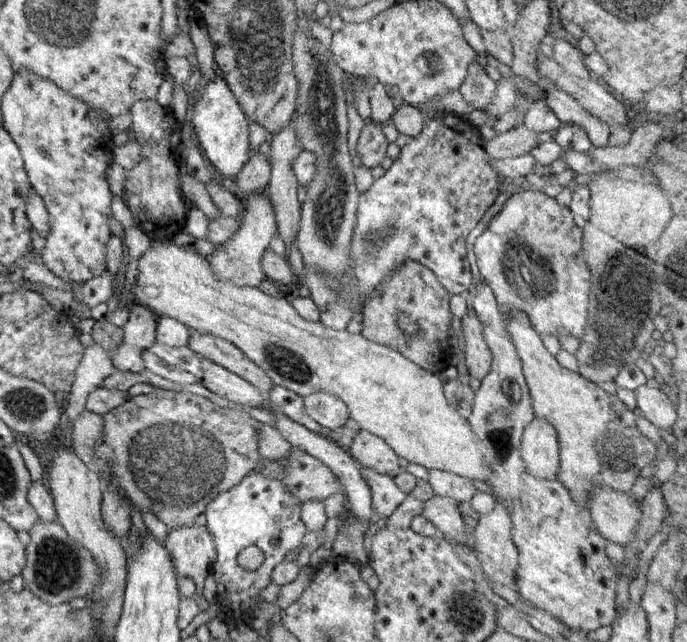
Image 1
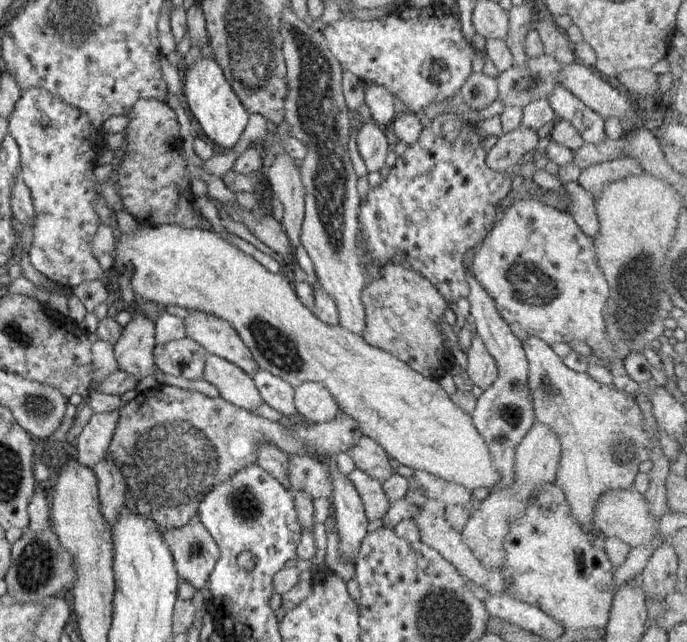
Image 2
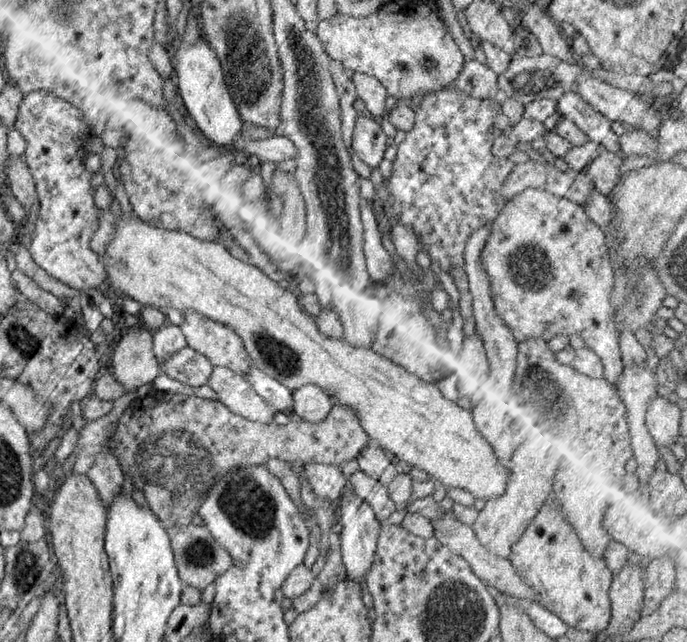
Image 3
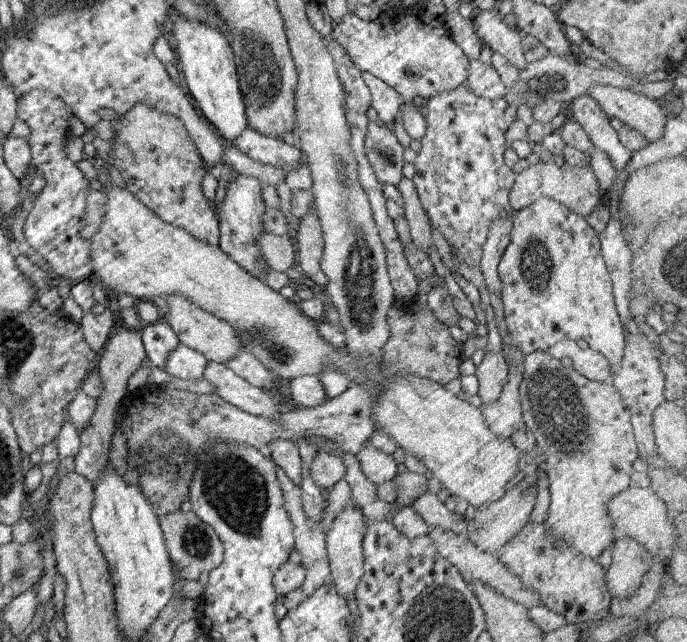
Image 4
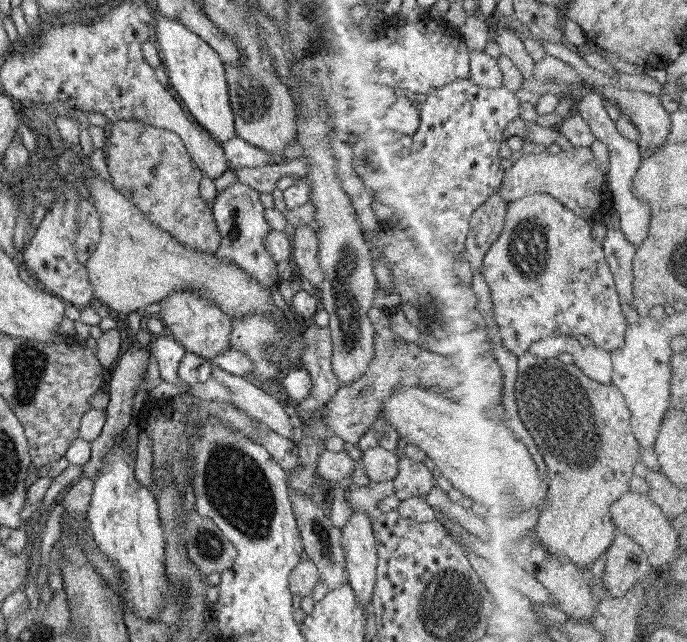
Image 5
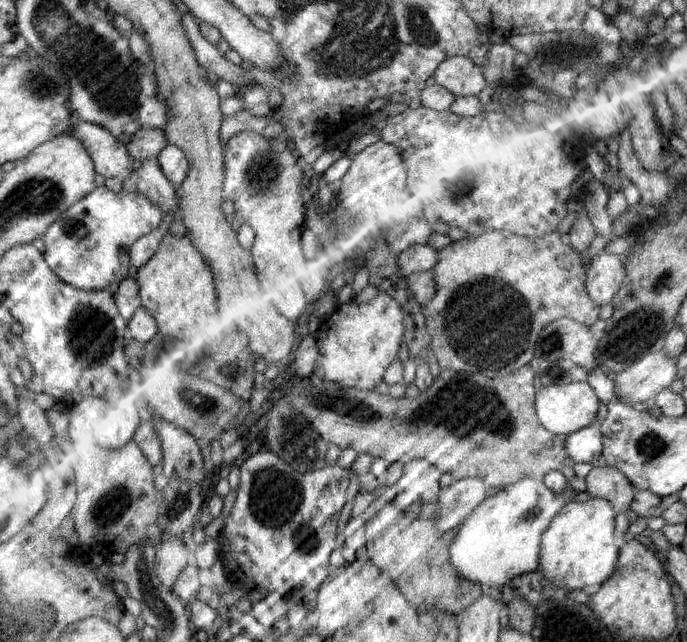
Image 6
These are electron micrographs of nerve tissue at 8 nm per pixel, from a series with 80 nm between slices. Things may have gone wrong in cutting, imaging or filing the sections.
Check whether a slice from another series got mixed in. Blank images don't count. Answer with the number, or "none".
6

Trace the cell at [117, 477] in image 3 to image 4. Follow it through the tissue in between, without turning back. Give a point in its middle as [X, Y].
[123, 354]

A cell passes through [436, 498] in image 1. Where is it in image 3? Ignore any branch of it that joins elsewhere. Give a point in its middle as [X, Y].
[499, 575]

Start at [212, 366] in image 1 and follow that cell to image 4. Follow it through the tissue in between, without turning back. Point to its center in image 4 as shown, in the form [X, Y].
[237, 393]

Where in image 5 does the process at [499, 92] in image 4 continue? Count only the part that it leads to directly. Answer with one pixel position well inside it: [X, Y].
[484, 73]

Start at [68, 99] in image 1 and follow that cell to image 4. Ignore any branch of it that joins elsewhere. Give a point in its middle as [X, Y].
[52, 227]

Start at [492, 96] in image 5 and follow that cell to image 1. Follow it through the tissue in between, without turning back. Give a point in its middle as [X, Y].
[421, 209]

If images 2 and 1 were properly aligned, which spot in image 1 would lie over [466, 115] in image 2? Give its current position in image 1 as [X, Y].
[468, 106]

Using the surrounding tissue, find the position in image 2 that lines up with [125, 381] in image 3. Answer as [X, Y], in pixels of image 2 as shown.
[126, 377]

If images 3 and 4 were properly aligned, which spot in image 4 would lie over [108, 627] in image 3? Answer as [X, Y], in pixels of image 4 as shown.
[104, 624]

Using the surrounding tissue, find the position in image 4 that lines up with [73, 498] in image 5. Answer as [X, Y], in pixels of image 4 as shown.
[69, 492]

